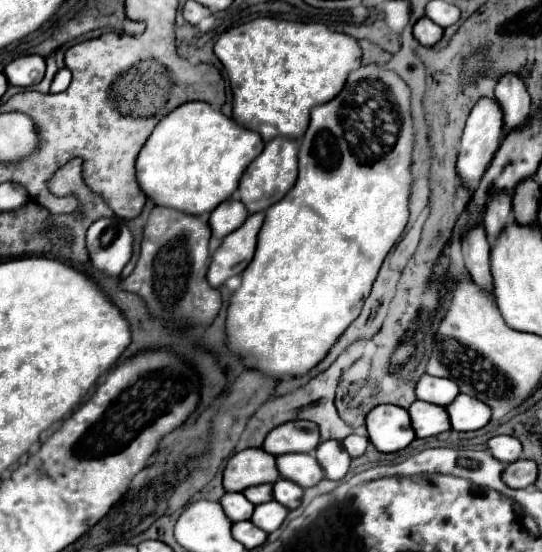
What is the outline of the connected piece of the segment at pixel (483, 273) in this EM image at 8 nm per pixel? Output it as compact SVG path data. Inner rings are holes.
M483 225L463 235L463 257L465 257L465 267L473 283L493 295L493 275L491 275L491 265L489 265L491 263L491 245L485 237Z

